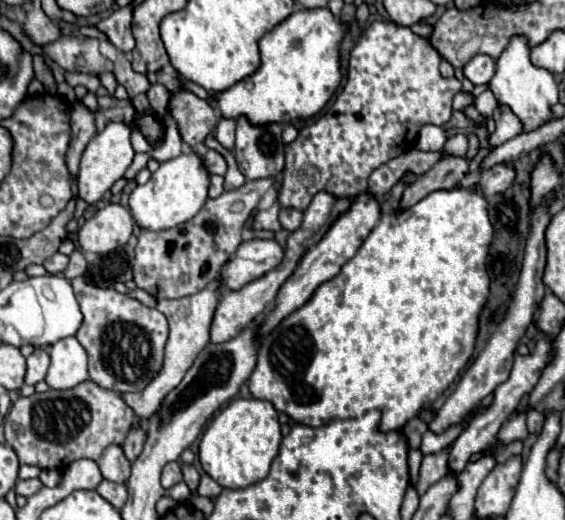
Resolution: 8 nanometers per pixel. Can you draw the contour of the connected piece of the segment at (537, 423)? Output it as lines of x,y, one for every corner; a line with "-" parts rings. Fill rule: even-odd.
536,410
528,412
528,432
530,434
540,434
544,428
544,416

